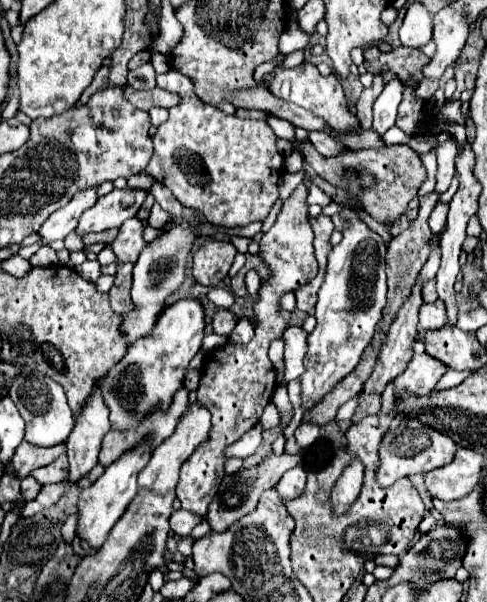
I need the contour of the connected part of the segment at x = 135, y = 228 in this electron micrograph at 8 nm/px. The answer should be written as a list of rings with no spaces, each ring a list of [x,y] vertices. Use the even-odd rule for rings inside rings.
[[[135,217],[129,219],[125,225],[121,225],[119,235],[113,241],[113,245],[111,245],[111,249],[119,257],[117,265],[135,263],[143,247],[145,247],[145,241],[143,241],[143,225]]]

